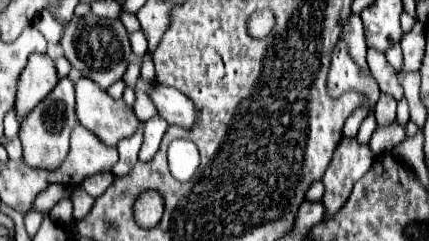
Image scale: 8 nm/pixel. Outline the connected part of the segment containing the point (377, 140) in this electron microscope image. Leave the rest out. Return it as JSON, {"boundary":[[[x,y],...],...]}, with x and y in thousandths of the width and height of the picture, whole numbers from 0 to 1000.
{"boundary":[[[916,510],[916,527],[879,527],[860,585],[860,610],[874,643],[897,643],[897,635],[911,635],[911,618],[946,573],[942,527]]]}

